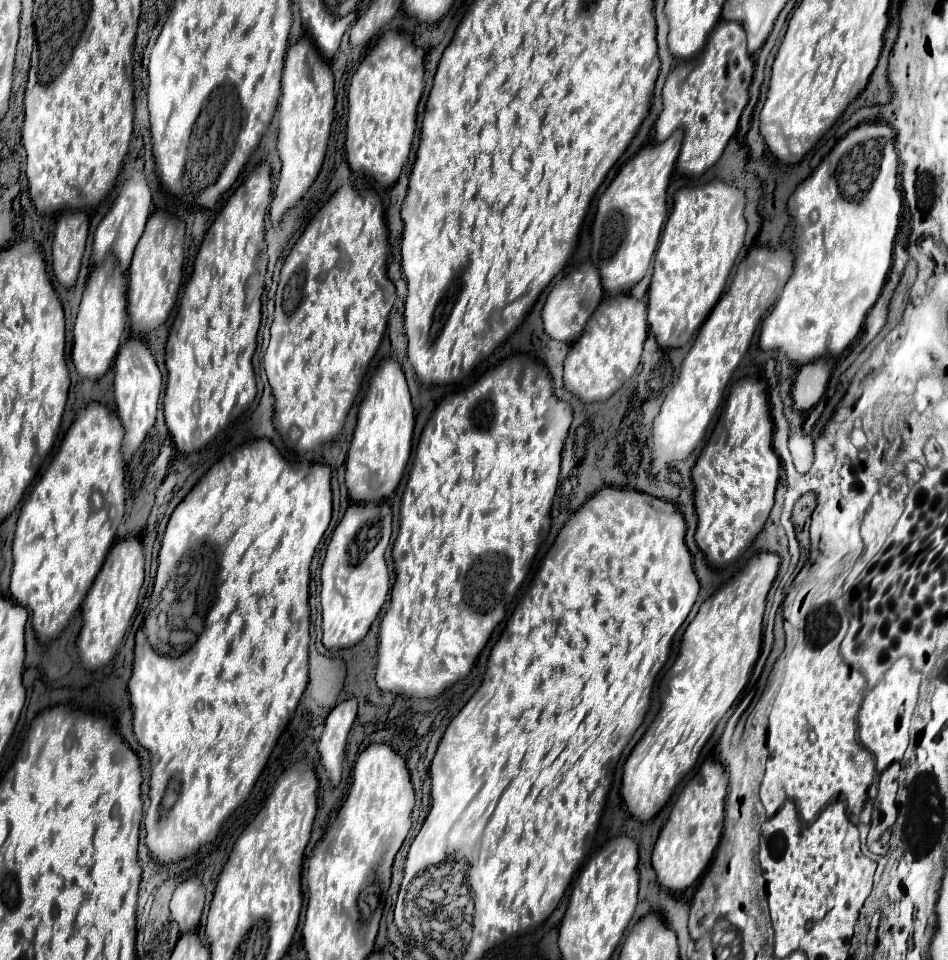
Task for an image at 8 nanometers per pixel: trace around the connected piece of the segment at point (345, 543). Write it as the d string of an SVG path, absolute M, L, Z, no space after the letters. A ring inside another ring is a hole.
M387 502L351 504L335 528L321 566L321 610L325 648L351 648L365 638L389 592L385 550L391 538L391 508Z

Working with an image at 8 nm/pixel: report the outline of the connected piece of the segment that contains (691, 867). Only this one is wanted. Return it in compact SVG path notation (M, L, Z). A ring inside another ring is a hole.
M705 760L699 772L687 782L679 794L669 820L665 822L653 854L651 866L657 874L657 882L669 890L685 890L707 870L717 842L723 830L723 804L727 794L727 774L717 760Z

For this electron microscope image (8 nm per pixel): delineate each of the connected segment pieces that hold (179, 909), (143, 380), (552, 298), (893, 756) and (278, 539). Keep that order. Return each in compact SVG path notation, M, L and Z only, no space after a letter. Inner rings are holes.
M191 876L175 888L171 898L171 918L179 924L181 932L193 930L199 924L205 904L205 888L199 878Z
M129 338L127 344L123 344L115 358L115 404L117 404L117 416L125 428L123 438L123 450L125 458L131 458L133 452L141 446L145 440L149 428L155 424L157 414L157 402L161 394L161 372L155 364L155 358L151 350L137 338Z
M583 262L575 272L567 274L561 282L557 282L553 290L549 292L547 302L543 306L543 314L541 314L545 332L551 338L567 342L567 344L575 342L583 334L583 328L589 316L595 312L601 300L603 300L603 288L601 288L601 278L597 274L597 266L593 266L591 262Z
M899 658L891 666L891 670L883 676L883 680L875 688L871 688L863 698L857 718L859 740L875 756L877 772L883 772L893 762L899 762L909 746L909 726L919 698L919 682L921 682L921 674L911 668L911 660Z
M253 440L252 442L243 444L235 449L235 452L223 456L219 462L215 462L207 474L193 486L193 490L183 498L183 502L173 510L163 542L161 542L161 552L159 552L159 568L157 568L157 576L155 576L155 586L153 586L153 604L157 604L161 590L167 586L169 578L175 574L177 564L181 562L183 554L189 548L197 548L203 542L213 542L217 544L217 566L219 566L219 574L217 574L217 598L213 608L209 610L207 618L201 616L201 610L191 612L193 616L189 616L191 620L201 620L203 622L203 632L197 634L195 644L181 656L177 658L169 658L169 656L161 656L153 650L151 644L143 644L137 642L135 646L135 660L133 660L133 674L129 680L129 696L131 696L131 706L133 706L133 732L137 742L149 750L151 754L151 804L145 816L145 830L147 830L147 848L151 852L151 856L159 862L159 864L169 864L173 860L185 858L193 852L199 850L199 846L209 844L217 838L217 832L221 828L221 824L231 816L231 812L241 806L245 802L245 798L249 796L251 788L255 786L263 766L267 764L267 758L277 742L277 738L281 736L281 732L285 730L289 718L293 716L301 694L307 688L307 646L309 646L309 566L315 554L315 548L319 544L319 540L323 538L323 532L329 526L331 520L331 470L325 464L293 464L287 461L277 448L267 440ZM171 780L179 782L179 796L177 802L167 810L167 814L161 814L161 802L163 796L171 784Z

